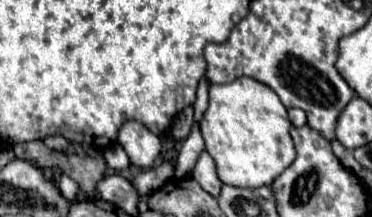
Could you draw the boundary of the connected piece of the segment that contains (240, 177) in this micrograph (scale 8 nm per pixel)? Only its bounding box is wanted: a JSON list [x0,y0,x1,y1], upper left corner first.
[201,77,295,189]

